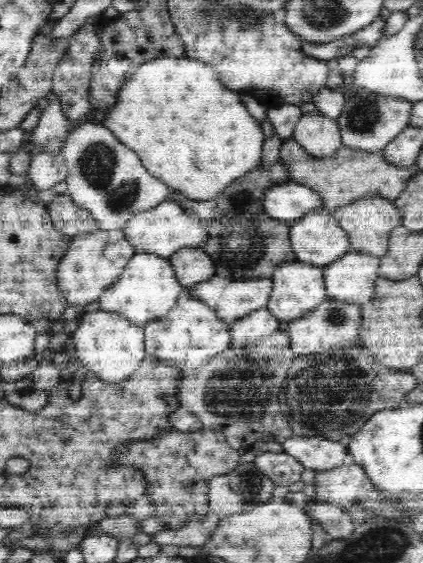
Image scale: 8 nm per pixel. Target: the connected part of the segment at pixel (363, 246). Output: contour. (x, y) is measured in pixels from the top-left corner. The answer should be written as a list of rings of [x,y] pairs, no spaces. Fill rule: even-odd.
[[[380,197],[358,198],[332,211],[339,226],[346,231],[352,251],[369,253],[380,259],[386,255],[390,233],[403,225],[403,214],[394,201]]]

